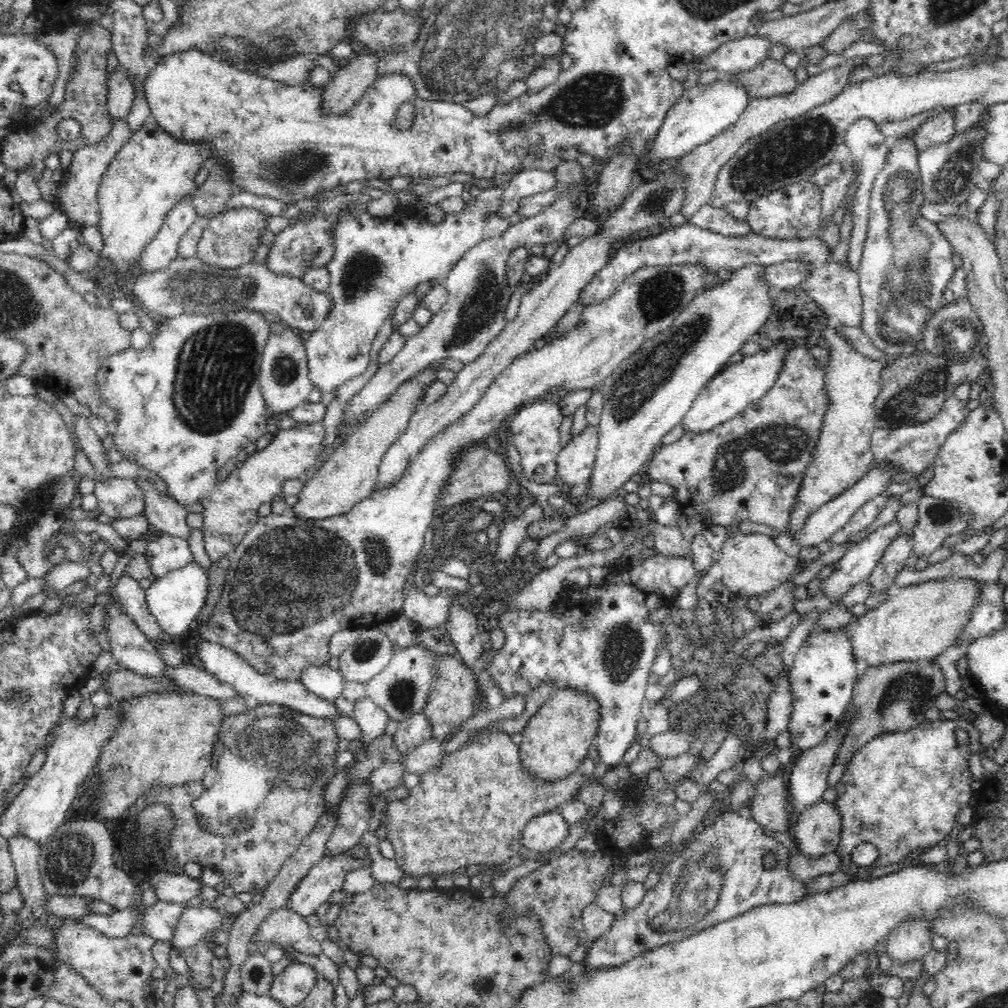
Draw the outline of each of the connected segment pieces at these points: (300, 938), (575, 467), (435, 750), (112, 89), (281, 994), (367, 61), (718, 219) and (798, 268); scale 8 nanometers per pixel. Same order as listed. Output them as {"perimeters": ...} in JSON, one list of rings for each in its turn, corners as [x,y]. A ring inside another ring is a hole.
{"perimeters":[[[[275,909],[263,924],[255,931],[249,943],[250,952],[255,953],[260,945],[278,945],[279,947],[294,947],[296,951],[306,955],[319,956],[322,953],[321,944],[312,937],[312,928],[306,919],[292,909]]],[[[592,426],[562,448],[557,457],[557,481],[563,492],[592,477],[598,446],[599,431],[597,426]]],[[[434,738],[421,744],[418,748],[400,756],[399,762],[405,766],[407,772],[420,774],[436,768],[445,757],[442,755],[443,741]]],[[[119,64],[112,73],[106,74],[108,81],[108,110],[115,118],[126,120],[135,100],[135,88],[129,79],[126,69]]],[[[294,961],[284,972],[275,975],[270,997],[287,1007],[299,1005],[308,997],[319,978],[312,966]]],[[[377,53],[358,54],[341,63],[323,90],[322,111],[339,115],[354,108],[375,85],[380,56]]],[[[710,204],[701,206],[688,220],[688,222],[723,236],[733,238],[744,238],[752,233],[750,225],[746,220],[736,219],[734,215],[724,211],[722,207],[716,208]]],[[[786,261],[780,264],[764,266],[764,279],[776,293],[786,289],[793,289],[802,284],[810,274],[808,263],[800,261]]]]}

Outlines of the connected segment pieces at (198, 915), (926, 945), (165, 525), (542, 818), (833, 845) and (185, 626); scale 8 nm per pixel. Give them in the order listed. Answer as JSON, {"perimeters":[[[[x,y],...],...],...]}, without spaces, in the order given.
{"perimeters":[[[[211,907],[186,908],[180,916],[173,945],[178,950],[194,948],[202,940],[210,939],[222,926],[223,914]]],[[[914,918],[890,932],[886,940],[886,954],[893,957],[895,965],[923,960],[933,950],[935,927],[923,918]]],[[[135,480],[145,492],[145,517],[162,534],[188,539],[192,529],[187,522],[187,511],[168,495],[162,494],[148,480]]],[[[552,811],[540,815],[528,822],[522,830],[522,848],[528,848],[530,854],[551,851],[560,846],[570,834],[570,825],[564,817]]],[[[821,800],[809,806],[794,822],[792,835],[797,853],[820,857],[835,852],[842,834],[842,815],[835,803]]],[[[192,561],[192,564],[188,564],[186,568],[174,570],[168,575],[153,581],[150,588],[146,590],[145,597],[150,614],[158,619],[160,629],[169,639],[190,630],[190,624],[202,612],[202,608],[206,604],[211,571],[211,568],[202,568],[198,562]]]]}

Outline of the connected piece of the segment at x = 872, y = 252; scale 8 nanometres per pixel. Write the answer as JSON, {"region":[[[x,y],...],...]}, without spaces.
{"region":[[[912,138],[891,141],[884,168],[882,172],[878,173],[872,186],[872,194],[870,194],[869,202],[867,238],[864,243],[864,248],[862,248],[860,264],[858,264],[857,273],[859,276],[860,293],[862,293],[862,324],[860,324],[860,329],[872,339],[874,346],[882,350],[886,355],[903,356],[904,352],[905,355],[915,352],[917,345],[921,343],[922,338],[924,338],[921,332],[922,328],[925,328],[926,322],[934,316],[934,312],[940,310],[944,305],[944,291],[946,290],[947,284],[952,280],[952,276],[954,276],[954,270],[956,270],[956,266],[954,266],[954,262],[952,262],[952,256],[956,255],[952,244],[942,235],[936,223],[930,222],[919,215],[919,208],[924,200],[923,195],[917,193],[919,190],[922,190],[922,188],[920,188],[922,181],[920,181],[920,169],[918,169],[918,154],[919,150],[916,149]]]}

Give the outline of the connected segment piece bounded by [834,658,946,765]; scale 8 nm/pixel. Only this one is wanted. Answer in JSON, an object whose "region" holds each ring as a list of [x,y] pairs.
{"region":[[[936,659],[900,661],[869,667],[857,677],[854,692],[846,714],[836,727],[847,724],[848,732],[838,748],[835,764],[846,764],[860,749],[878,735],[887,732],[907,731],[923,724],[924,712],[934,707],[937,696],[945,691],[944,674]]]}

